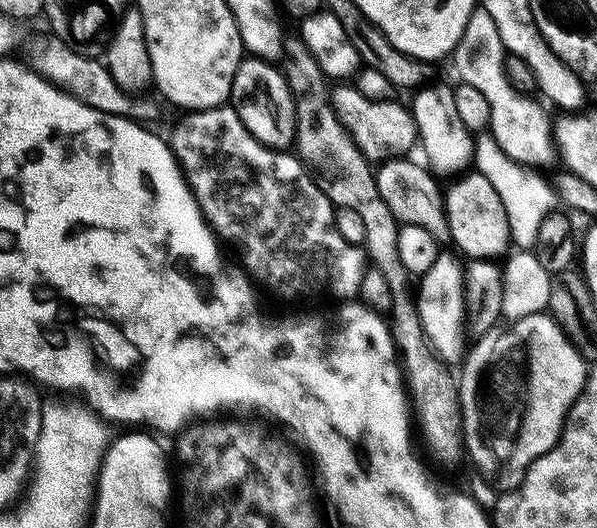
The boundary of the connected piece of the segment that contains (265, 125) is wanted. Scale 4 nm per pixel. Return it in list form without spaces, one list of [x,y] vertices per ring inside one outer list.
[[[252,57],[242,58],[235,73],[235,81],[229,90],[231,106],[237,116],[247,125],[247,129],[264,147],[289,149],[297,138],[297,118],[293,105],[293,95],[285,76],[272,62]]]

